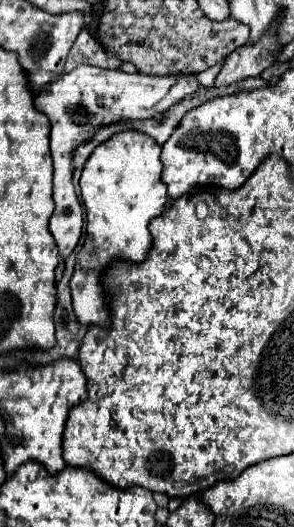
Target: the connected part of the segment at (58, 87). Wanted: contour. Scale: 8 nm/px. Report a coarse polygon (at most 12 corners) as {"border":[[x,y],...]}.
{"border":[[77,66],[41,88],[65,260],[83,230],[73,152],[121,118],[153,118],[199,84]]}

